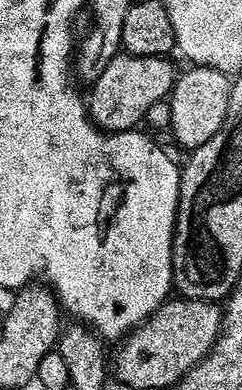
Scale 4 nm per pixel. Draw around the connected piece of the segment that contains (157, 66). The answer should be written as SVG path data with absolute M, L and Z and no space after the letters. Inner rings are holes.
M118 53L106 64L102 76L91 83L86 94L86 114L99 129L105 132L130 130L144 122L150 104L165 101L172 93L172 86L177 80L178 70L168 63L167 57L134 56Z

